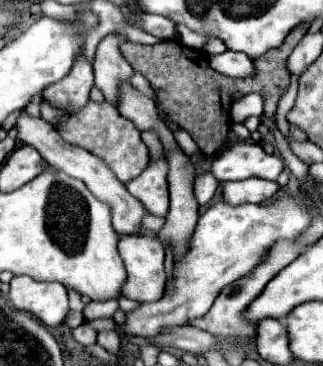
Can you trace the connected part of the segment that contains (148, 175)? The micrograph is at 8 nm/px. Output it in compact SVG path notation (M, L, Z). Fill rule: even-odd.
M154 131L141 133L142 141L149 149L152 163L133 181L127 183L127 191L135 195L149 213L165 217L169 209L167 193L167 161L163 157L163 146Z

